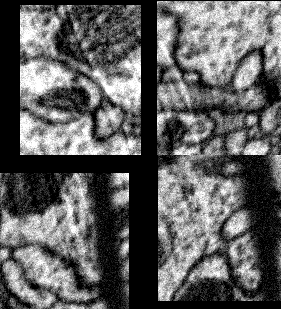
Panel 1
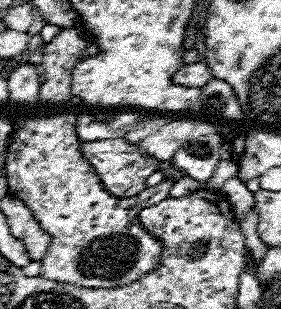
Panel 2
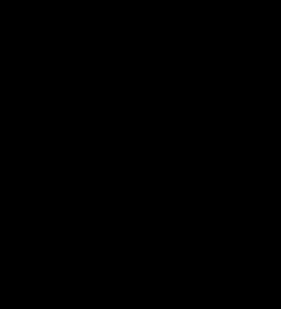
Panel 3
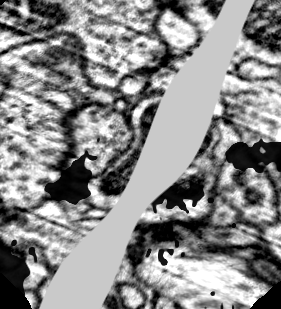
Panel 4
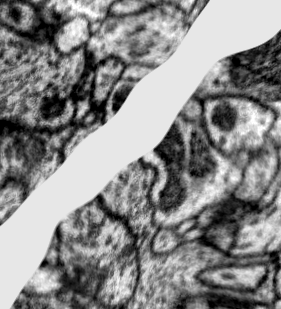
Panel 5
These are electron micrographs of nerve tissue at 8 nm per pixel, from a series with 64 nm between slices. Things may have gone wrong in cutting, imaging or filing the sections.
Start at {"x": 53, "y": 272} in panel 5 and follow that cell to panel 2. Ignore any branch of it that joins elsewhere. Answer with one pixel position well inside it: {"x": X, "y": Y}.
{"x": 11, "y": 249}

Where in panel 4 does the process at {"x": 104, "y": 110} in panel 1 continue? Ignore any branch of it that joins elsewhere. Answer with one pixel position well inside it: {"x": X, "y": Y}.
{"x": 241, "y": 234}

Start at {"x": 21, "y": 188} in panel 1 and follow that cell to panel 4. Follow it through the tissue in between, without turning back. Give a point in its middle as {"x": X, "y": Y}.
{"x": 11, "y": 141}

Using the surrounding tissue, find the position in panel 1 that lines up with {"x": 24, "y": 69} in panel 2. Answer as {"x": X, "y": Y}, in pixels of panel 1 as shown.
{"x": 212, "y": 135}

